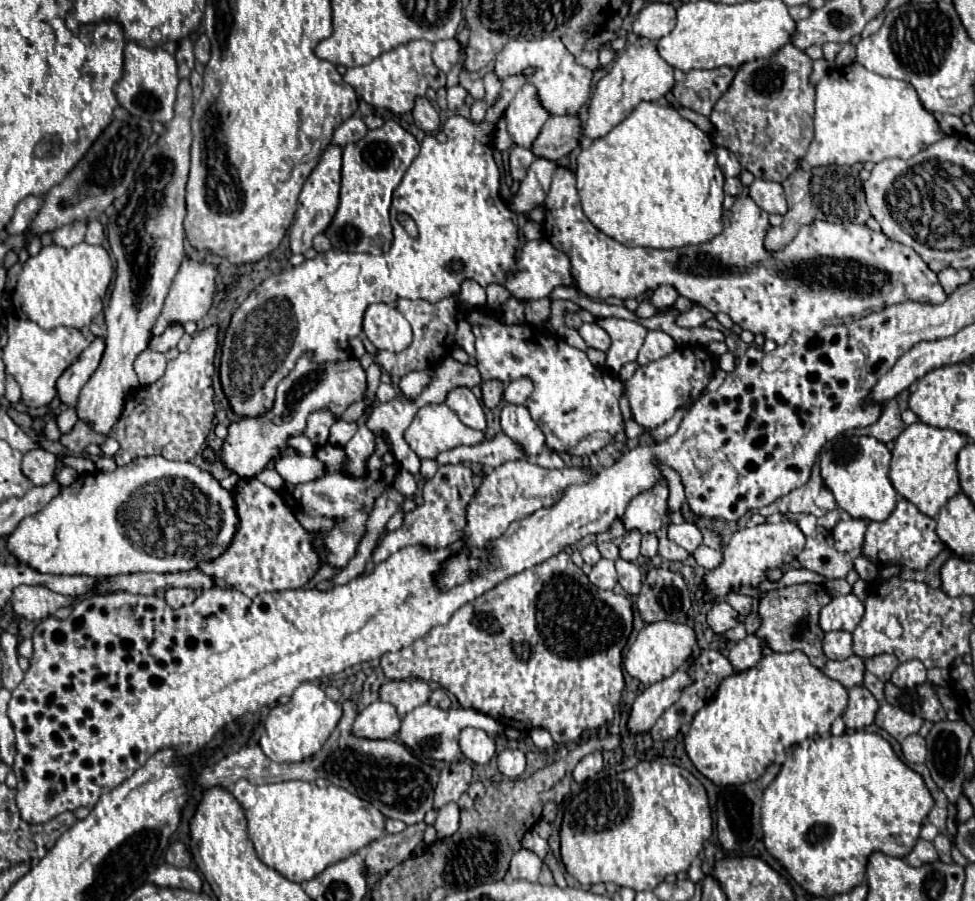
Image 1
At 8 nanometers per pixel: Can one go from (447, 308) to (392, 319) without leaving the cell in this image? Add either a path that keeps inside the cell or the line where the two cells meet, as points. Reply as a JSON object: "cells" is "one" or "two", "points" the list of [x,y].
{"cells":"two","points":[[379,350],[400,353],[412,343],[413,332],[411,324],[397,309],[396,304]]}

